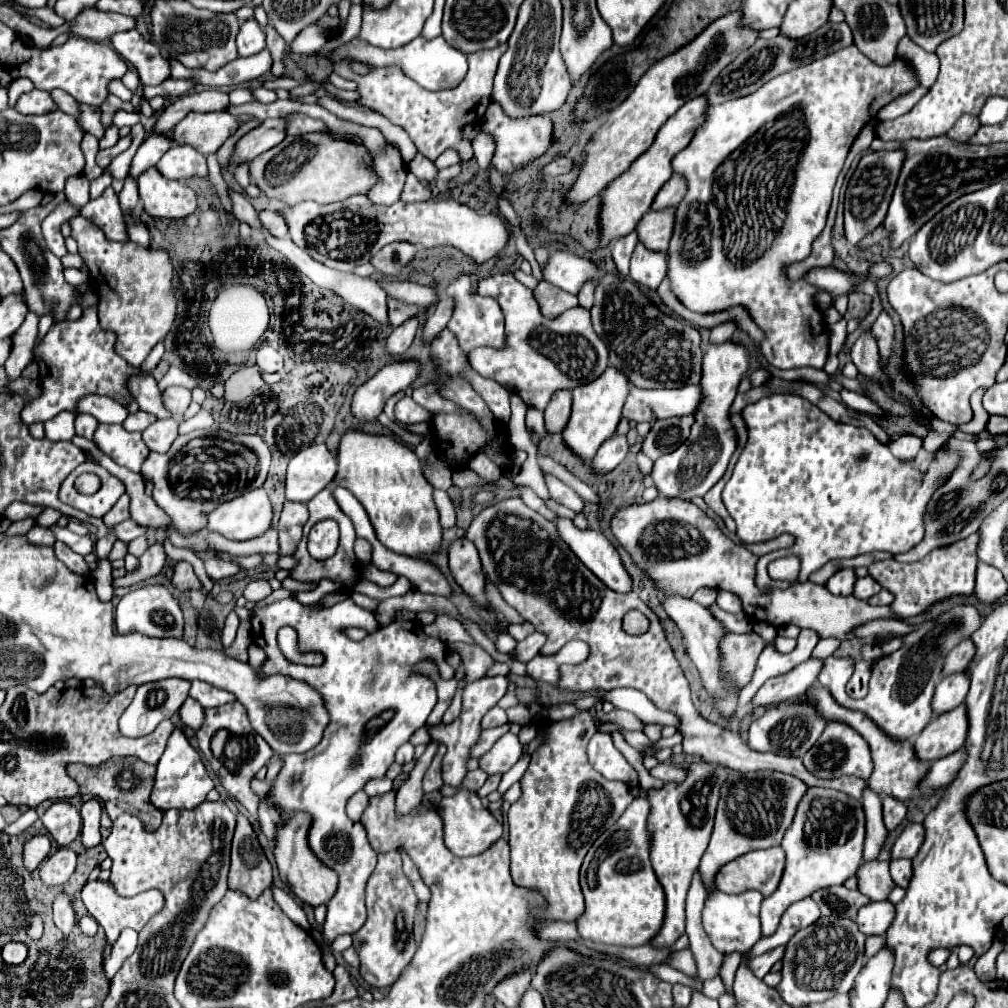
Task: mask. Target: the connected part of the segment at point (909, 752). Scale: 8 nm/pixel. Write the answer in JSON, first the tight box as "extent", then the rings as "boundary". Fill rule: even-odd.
{"extent":[799,687,931,801],"boundary":[[[811,687],[807,693],[803,693],[803,695],[799,697],[799,701],[813,705],[813,709],[815,709],[827,723],[839,721],[839,723],[845,723],[845,725],[853,727],[853,729],[869,743],[875,769],[873,769],[873,775],[869,777],[867,783],[869,783],[869,789],[871,789],[873,793],[877,793],[879,797],[887,797],[887,795],[889,795],[889,797],[895,797],[895,799],[899,799],[899,801],[907,801],[907,799],[911,799],[911,797],[919,791],[919,785],[921,785],[923,777],[925,777],[925,775],[929,773],[929,769],[931,769],[931,763],[923,763],[923,761],[917,757],[917,753],[915,753],[915,749],[913,749],[913,745],[911,745],[909,741],[905,741],[905,739],[891,739],[891,737],[889,737],[885,731],[881,731],[881,727],[877,727],[877,723],[873,723],[865,713],[839,705],[839,703],[833,699],[833,695],[831,695],[831,691],[829,691],[827,687]]]}

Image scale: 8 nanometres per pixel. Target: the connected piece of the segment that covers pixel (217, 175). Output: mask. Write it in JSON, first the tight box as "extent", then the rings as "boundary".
{"extent":[207,155,231,213],"boundary":[[[209,155],[209,157],[207,157],[207,165],[209,165],[209,179],[211,179],[211,183],[217,187],[217,193],[219,193],[219,197],[221,197],[221,203],[223,203],[225,211],[231,213],[231,209],[229,209],[229,199],[227,199],[227,195],[225,195],[227,183],[225,183],[223,177],[221,177],[221,165],[217,163],[217,157],[215,157],[215,155]]]}

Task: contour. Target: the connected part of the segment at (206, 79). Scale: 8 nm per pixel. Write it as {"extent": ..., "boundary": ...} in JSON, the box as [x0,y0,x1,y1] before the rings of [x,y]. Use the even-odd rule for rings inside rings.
{"extent":[169,49,273,87],"boundary":[[[263,49],[253,57],[237,57],[217,71],[187,69],[179,61],[171,59],[169,79],[185,79],[203,87],[237,87],[265,75],[271,69],[271,65],[273,65],[273,59],[269,49]]]}

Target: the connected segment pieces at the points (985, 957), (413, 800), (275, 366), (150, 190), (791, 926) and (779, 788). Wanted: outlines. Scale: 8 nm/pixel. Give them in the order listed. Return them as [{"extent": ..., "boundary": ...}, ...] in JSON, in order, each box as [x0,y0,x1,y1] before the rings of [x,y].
[{"extent":[975,939,1005,981],"boundary":[[[995,939],[991,949],[977,959],[975,973],[977,973],[979,979],[983,979],[983,981],[993,981],[995,979],[995,959],[1003,951],[1003,947],[1005,947],[1005,941],[1003,939]]]},{"extent":[397,741,439,813],"boundary":[[[431,741],[425,749],[425,753],[419,757],[419,763],[417,767],[411,771],[411,777],[409,781],[397,791],[397,813],[405,813],[405,811],[411,811],[413,805],[419,805],[421,799],[423,799],[423,789],[421,789],[421,779],[423,779],[423,773],[427,771],[427,767],[431,765],[435,753],[437,753],[439,745],[435,741]]]},{"extent":[257,347,283,373],"boundary":[[[259,347],[259,351],[257,351],[257,365],[263,371],[273,373],[273,371],[279,371],[283,367],[283,357],[273,347]]]},{"extent":[137,167,197,219],"boundary":[[[149,167],[137,177],[143,209],[153,217],[181,219],[197,209],[197,195],[181,181],[165,179],[157,167]]]},{"extent":[743,897,821,959],"boundary":[[[807,897],[807,899],[791,903],[787,907],[787,911],[783,913],[777,931],[773,935],[761,937],[743,957],[747,957],[747,959],[757,957],[757,955],[763,955],[763,953],[779,947],[779,945],[785,945],[801,927],[809,927],[809,923],[815,923],[819,917],[821,917],[821,913],[819,913],[817,903],[813,903],[813,899]]]},{"extent":[699,771,809,891],"boundary":[[[733,771],[721,787],[715,829],[709,841],[707,851],[703,853],[699,871],[705,879],[707,891],[713,889],[713,875],[717,869],[735,857],[749,853],[753,849],[769,849],[777,847],[785,835],[785,831],[793,823],[793,815],[797,811],[799,801],[809,791],[809,785],[801,779],[781,773],[781,771],[751,771],[739,773]]]}]

